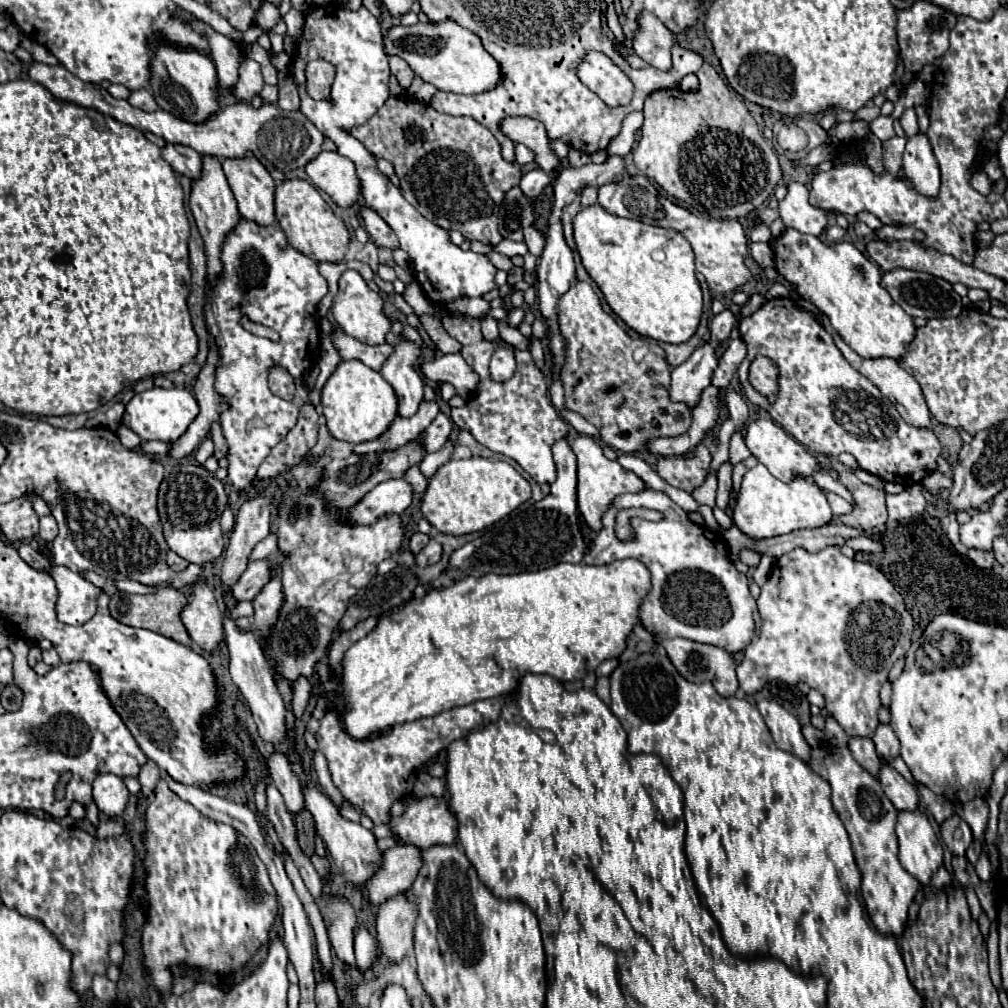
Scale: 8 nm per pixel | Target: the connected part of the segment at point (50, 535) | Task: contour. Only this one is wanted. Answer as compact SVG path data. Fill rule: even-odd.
M52 515L40 517L40 533L38 535L40 535L40 539L44 539L48 543L58 535L58 525L56 525L56 521L54 521Z

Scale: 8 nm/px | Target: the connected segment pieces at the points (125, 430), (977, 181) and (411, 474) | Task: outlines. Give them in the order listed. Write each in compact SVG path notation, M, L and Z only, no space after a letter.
M120 425L118 427L118 437L120 437L120 441L122 441L122 445L124 447L130 447L130 449L134 449L134 447L138 447L140 445L140 435L138 433L134 433L130 427L126 427L126 425Z
M984 170L973 173L970 184L982 195L988 195L992 190L991 181L988 179Z
M414 465L414 467L410 467L408 471L406 471L406 475L404 475L406 479L408 479L408 483L414 487L414 491L416 493L422 493L424 489L426 489L426 485L428 485L428 479L420 473L420 469Z

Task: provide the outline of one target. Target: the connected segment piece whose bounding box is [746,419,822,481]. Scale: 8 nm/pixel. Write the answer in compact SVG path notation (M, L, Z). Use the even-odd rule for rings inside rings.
M758 419L748 423L746 427L746 445L750 449L750 453L768 467L768 471L780 479L780 481L790 481L794 473L800 475L810 475L814 469L822 469L816 461L814 455L810 455L794 437L790 437L788 433L784 433L784 429L780 425L776 425L772 419Z

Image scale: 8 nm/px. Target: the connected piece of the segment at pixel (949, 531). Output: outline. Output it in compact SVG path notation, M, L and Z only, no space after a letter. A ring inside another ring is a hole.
M949 513L947 517L941 520L942 527L948 537L950 542L954 547L956 547L956 551L960 551L960 553L966 553L968 549L960 543L959 539L959 523L956 519L956 515L954 513Z

